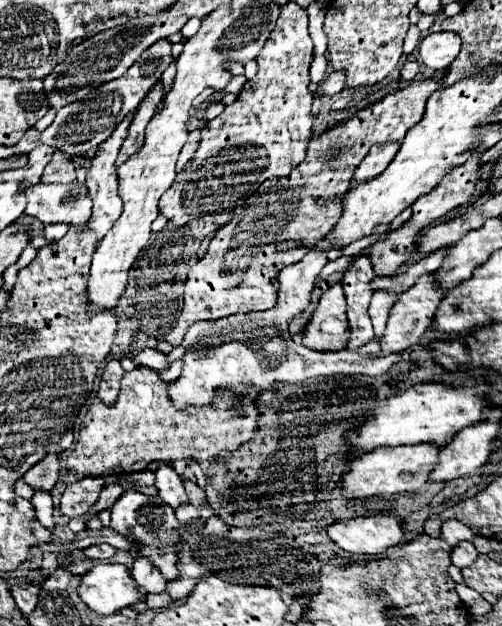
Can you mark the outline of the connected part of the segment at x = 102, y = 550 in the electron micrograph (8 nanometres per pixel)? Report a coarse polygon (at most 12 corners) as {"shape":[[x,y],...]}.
{"shape":[[91,545],[83,549],[89,559],[111,559],[115,549],[111,545]]}

